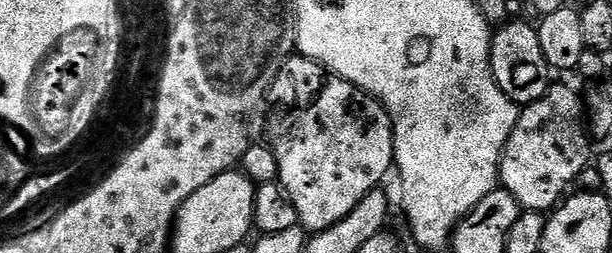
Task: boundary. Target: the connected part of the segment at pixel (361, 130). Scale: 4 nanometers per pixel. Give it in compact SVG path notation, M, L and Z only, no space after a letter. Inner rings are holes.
M295 53L280 69L268 96L272 106L266 120L265 138L276 157L278 182L296 205L303 231L323 231L348 217L368 192L375 190L394 167L394 123L377 99L338 75L329 74L308 56Z

